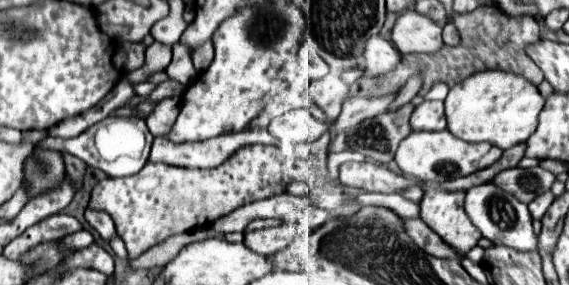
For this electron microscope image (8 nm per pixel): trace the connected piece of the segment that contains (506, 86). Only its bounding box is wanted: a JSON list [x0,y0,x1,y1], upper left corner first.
[446,70,544,150]

